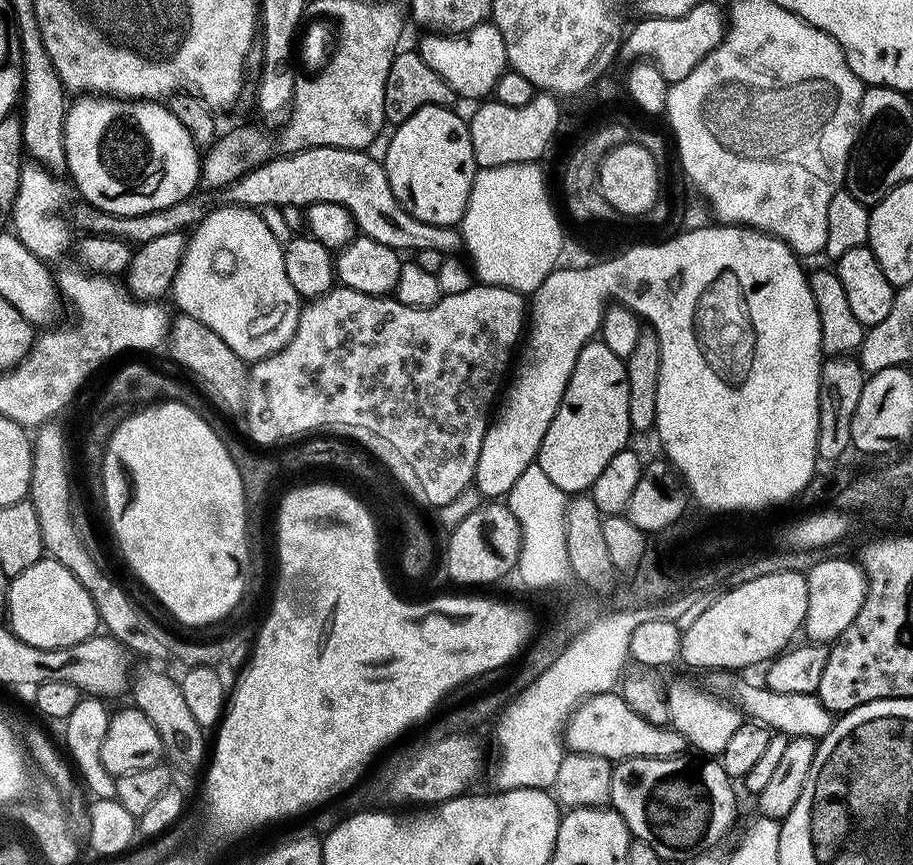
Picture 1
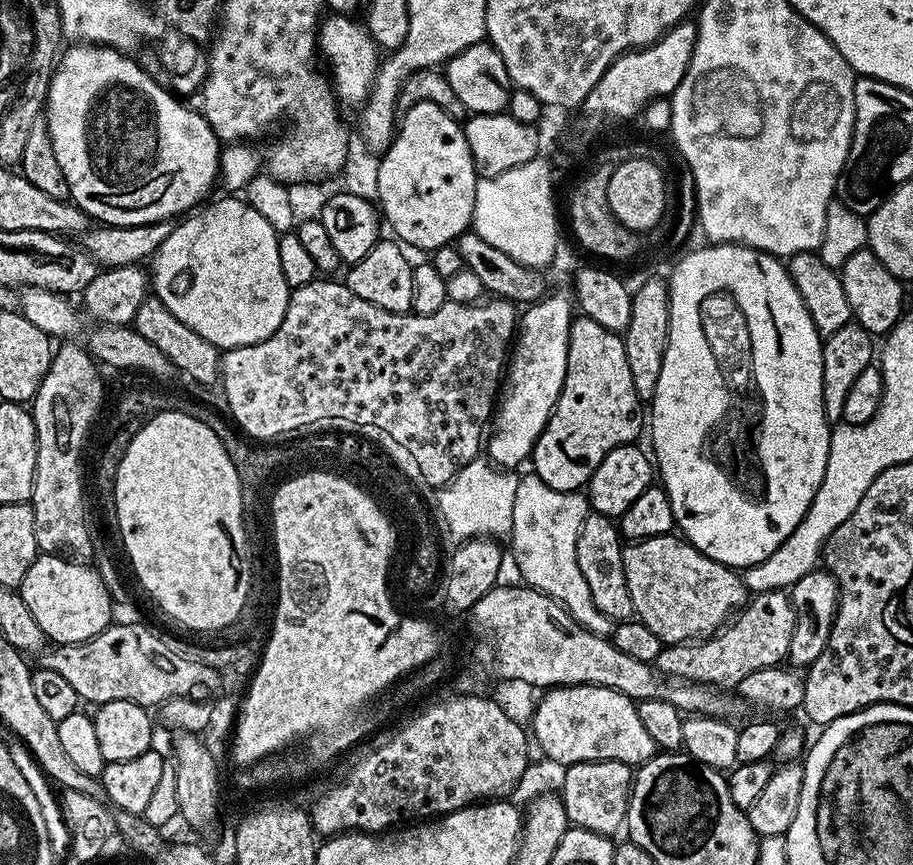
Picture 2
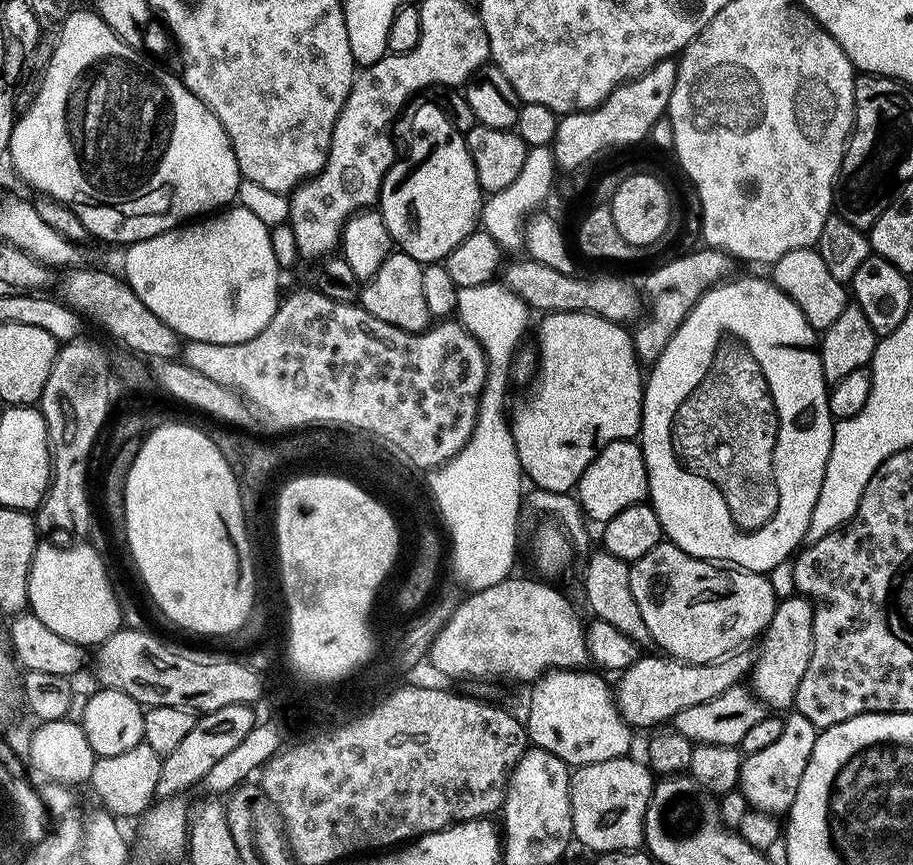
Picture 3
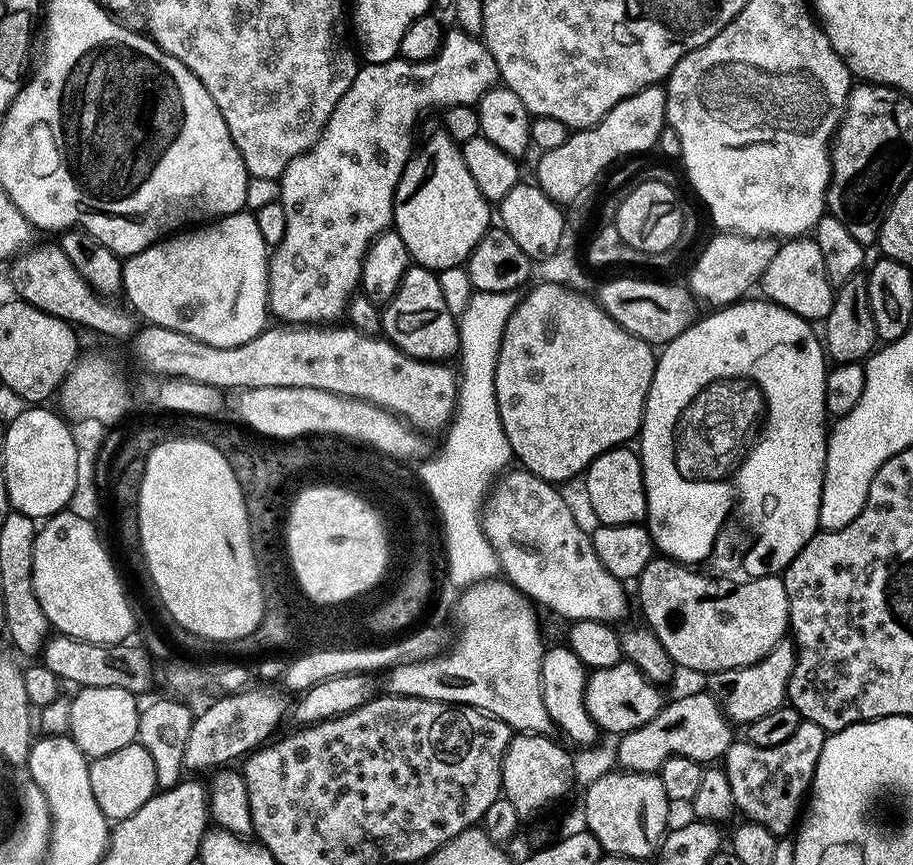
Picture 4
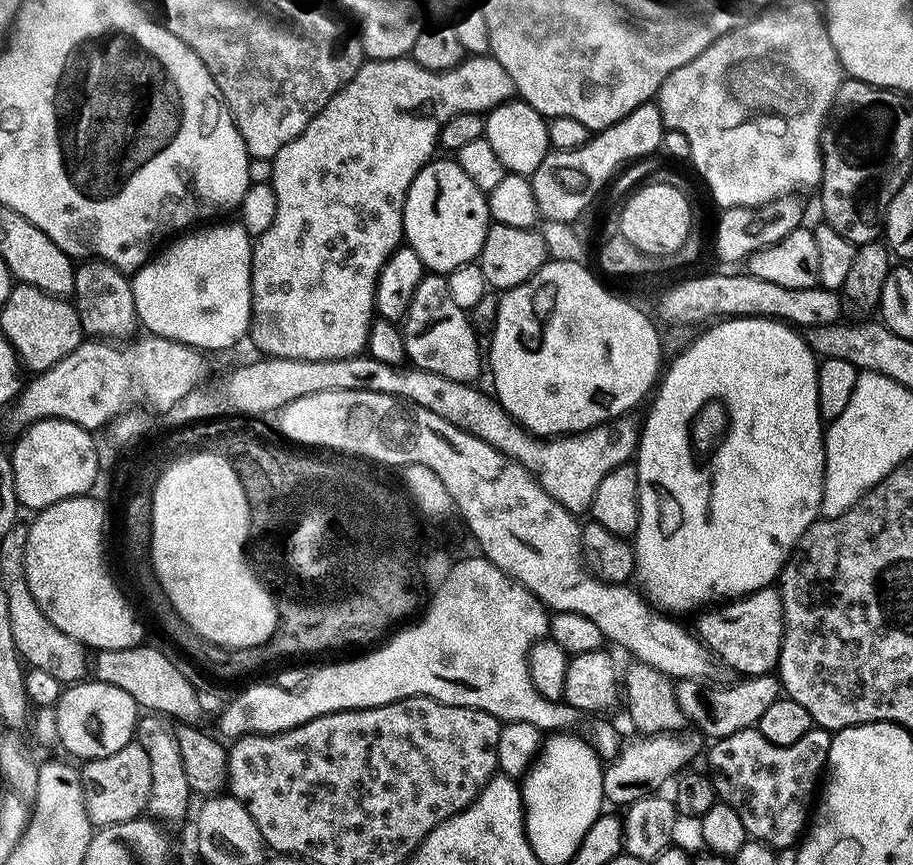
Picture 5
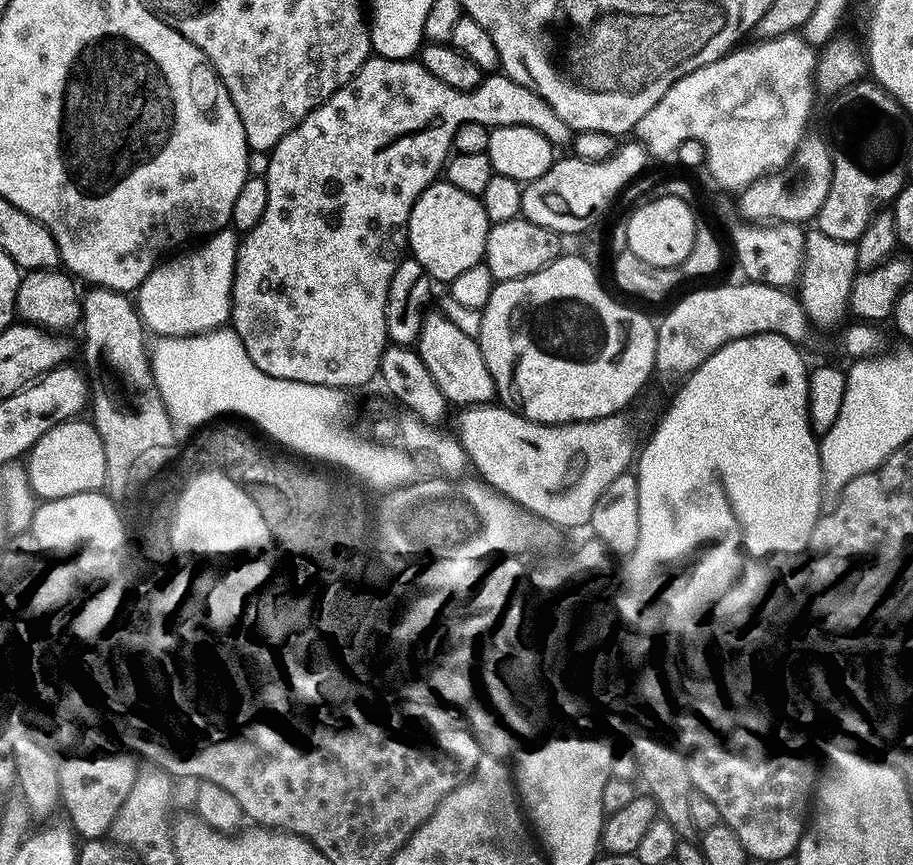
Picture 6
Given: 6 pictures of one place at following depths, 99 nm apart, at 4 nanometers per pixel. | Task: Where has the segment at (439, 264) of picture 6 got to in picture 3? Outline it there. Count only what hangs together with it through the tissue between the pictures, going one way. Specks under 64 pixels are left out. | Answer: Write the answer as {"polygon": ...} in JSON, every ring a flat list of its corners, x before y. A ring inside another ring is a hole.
{"polygon":[[439,103,418,105,412,116,412,145,409,146,408,153,405,156,403,153,384,175,380,187,378,211,386,222,386,230,390,230,393,245,423,265,442,262,448,257,450,250,458,246,458,242,477,231,481,223,481,207,482,193,478,174,474,174,474,162,464,141,464,133,452,125,450,118,446,118]]}

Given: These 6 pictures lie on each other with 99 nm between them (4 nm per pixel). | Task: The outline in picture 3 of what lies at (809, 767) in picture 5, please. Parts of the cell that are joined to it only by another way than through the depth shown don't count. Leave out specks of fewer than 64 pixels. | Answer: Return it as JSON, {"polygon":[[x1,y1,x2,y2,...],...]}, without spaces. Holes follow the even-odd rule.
{"polygon":[[793,711,791,715,784,720,782,734,772,745,744,756,740,761,738,790,755,811,777,818,792,811,798,786,802,786,802,774,806,774,806,762,810,762,810,754,814,754,814,742,818,735,817,728,803,714]]}

